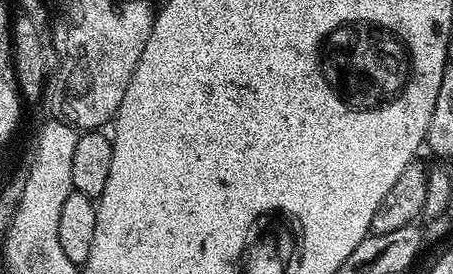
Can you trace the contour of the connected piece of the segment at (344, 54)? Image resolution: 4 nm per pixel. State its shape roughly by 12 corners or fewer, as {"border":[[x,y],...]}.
{"border":[[372,18],[314,40],[315,73],[345,111],[415,81],[411,40]]}

